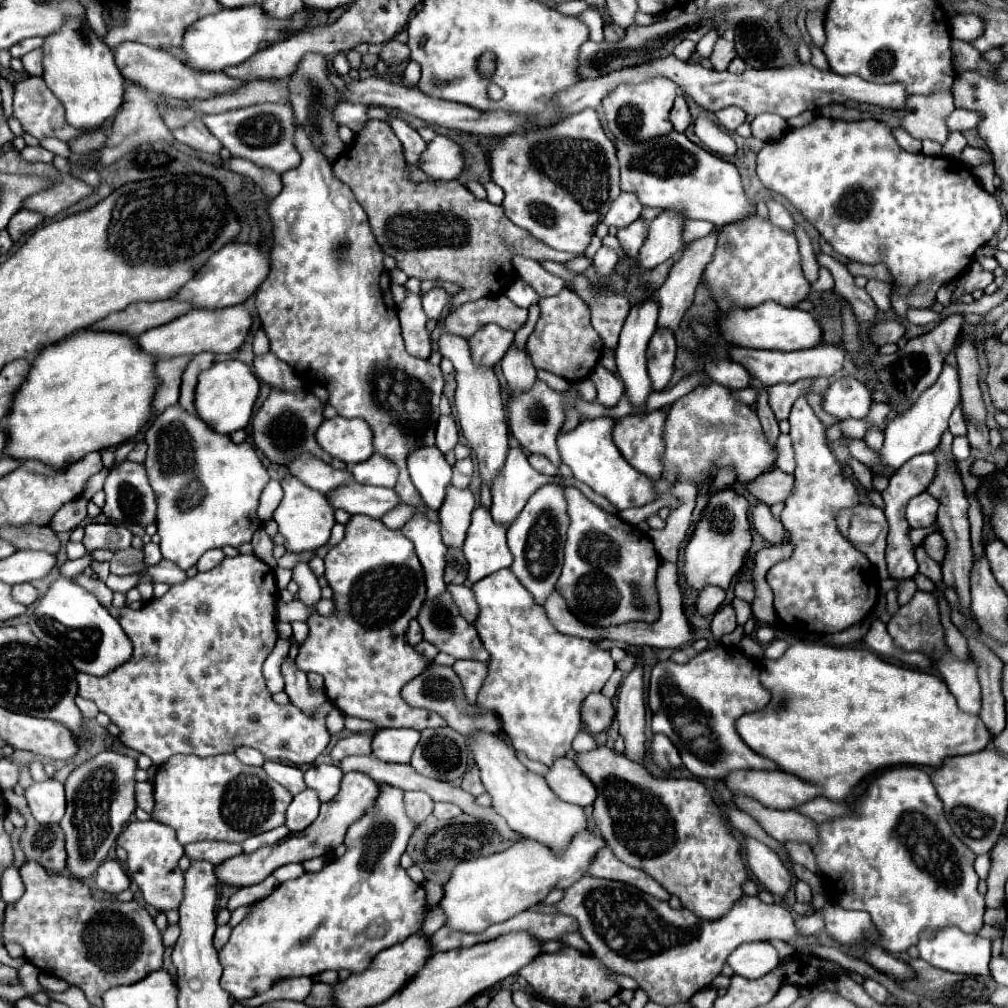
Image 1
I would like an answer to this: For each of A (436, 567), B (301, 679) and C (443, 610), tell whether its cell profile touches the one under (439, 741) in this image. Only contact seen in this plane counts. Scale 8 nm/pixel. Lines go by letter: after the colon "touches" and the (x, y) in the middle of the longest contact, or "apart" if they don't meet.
A: touches (418, 560)
B: touches (299, 668)
C: touches (420, 609)

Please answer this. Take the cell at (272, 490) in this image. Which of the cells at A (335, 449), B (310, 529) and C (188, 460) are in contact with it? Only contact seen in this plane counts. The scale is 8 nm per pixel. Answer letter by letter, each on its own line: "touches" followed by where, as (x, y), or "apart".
A: apart
B: touches (281, 498)
C: touches (258, 502)

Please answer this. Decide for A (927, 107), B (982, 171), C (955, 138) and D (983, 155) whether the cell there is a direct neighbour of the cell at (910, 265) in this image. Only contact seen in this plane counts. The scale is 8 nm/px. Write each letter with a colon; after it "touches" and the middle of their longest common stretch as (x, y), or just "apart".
A: touches (885, 121)
B: touches (981, 184)
C: touches (950, 158)
D: touches (964, 164)

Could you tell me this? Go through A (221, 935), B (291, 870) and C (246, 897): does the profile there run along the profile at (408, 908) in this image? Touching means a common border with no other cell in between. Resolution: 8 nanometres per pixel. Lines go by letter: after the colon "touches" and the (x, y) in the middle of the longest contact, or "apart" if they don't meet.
A: touches (227, 940)
B: touches (292, 879)
C: touches (265, 897)

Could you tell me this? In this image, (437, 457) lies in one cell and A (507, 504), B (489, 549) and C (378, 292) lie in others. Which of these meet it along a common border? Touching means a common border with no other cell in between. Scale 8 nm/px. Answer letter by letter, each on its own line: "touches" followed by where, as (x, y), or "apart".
A: apart
B: apart
C: touches (408, 473)

